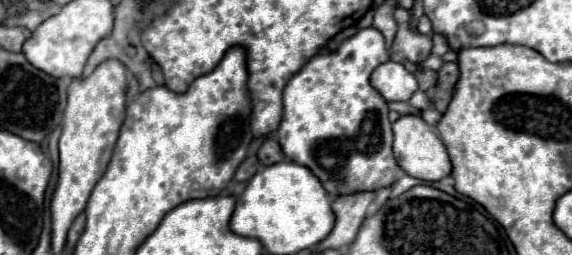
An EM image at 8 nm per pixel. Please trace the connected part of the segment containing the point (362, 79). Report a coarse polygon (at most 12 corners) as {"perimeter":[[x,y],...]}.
{"perimeter":[[365,28],[285,86],[289,160],[333,198],[395,184],[390,55]]}

